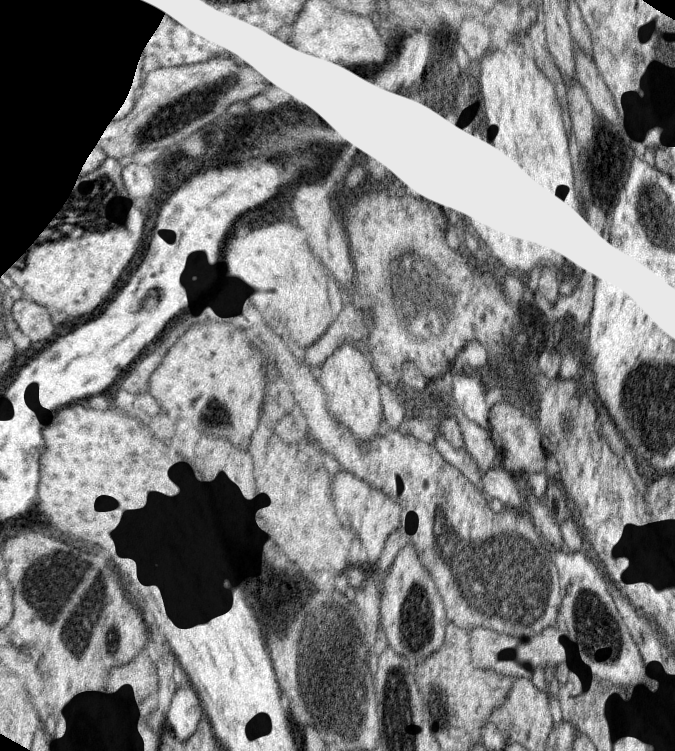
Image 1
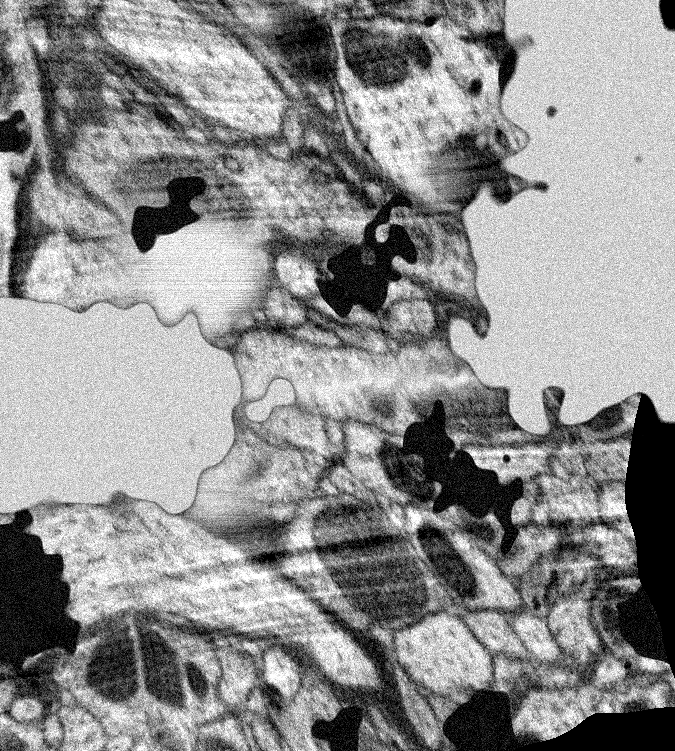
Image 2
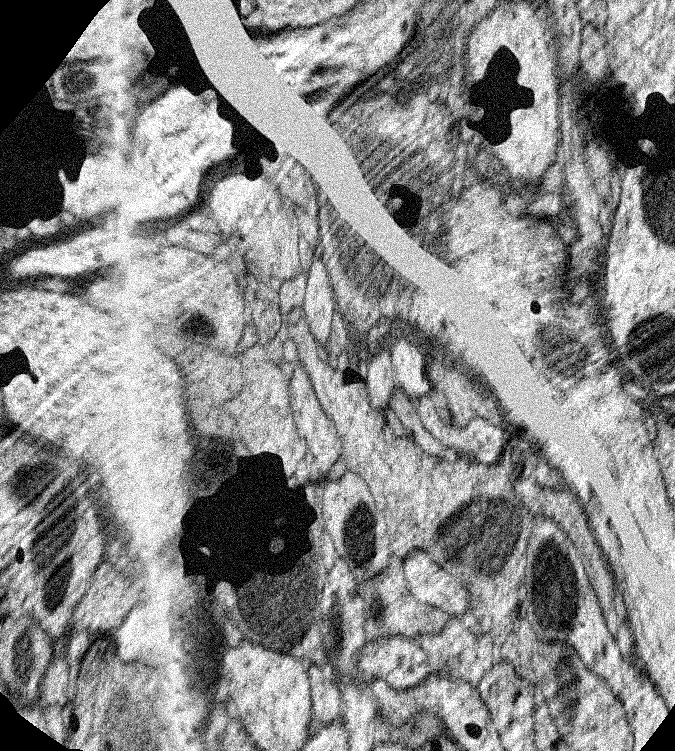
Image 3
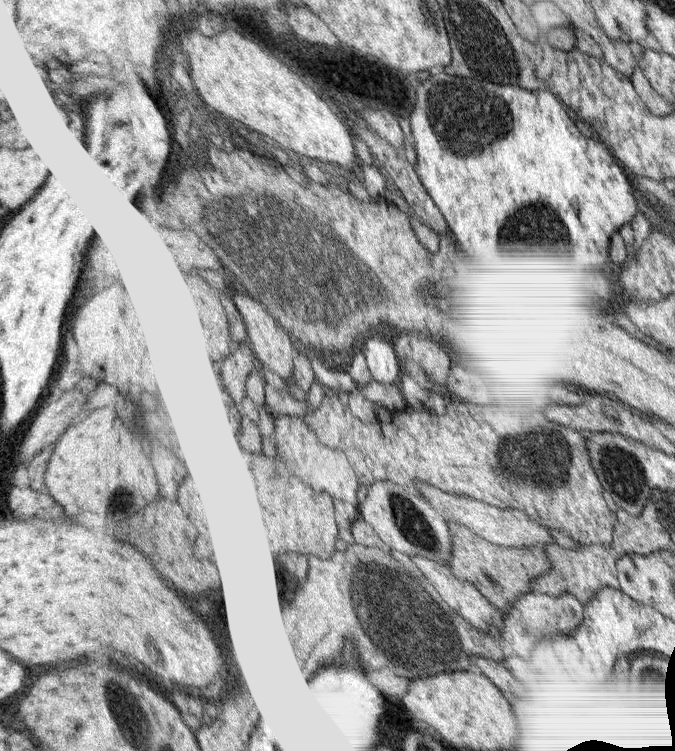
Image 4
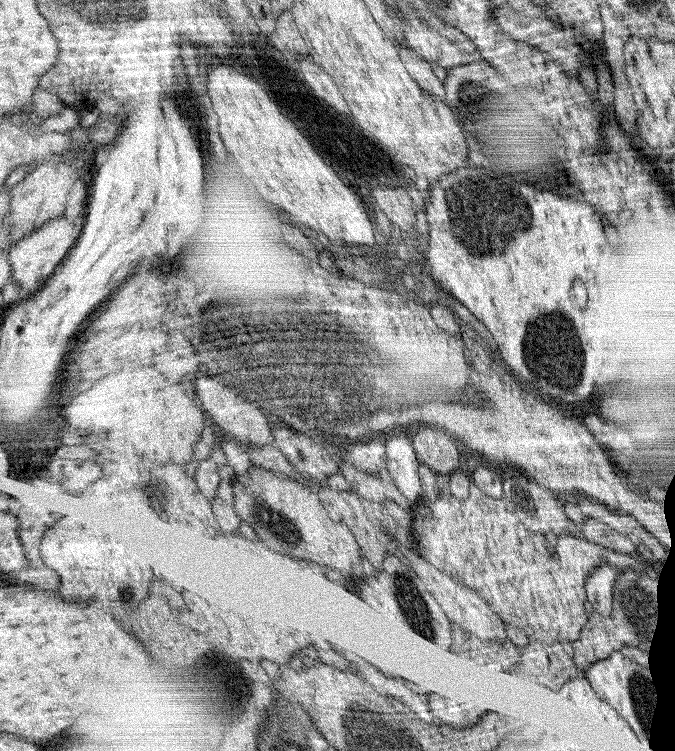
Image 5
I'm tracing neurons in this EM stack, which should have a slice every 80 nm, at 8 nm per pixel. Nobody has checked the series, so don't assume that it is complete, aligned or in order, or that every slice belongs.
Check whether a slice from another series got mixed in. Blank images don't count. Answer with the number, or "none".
none

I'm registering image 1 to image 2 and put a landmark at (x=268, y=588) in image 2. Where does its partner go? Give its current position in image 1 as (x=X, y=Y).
(x=233, y=636)

